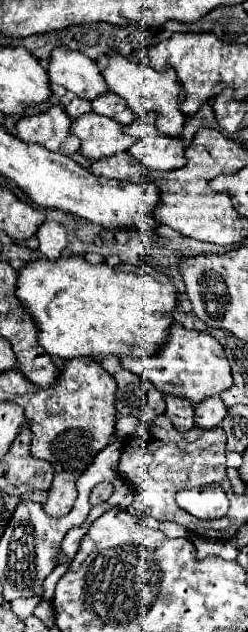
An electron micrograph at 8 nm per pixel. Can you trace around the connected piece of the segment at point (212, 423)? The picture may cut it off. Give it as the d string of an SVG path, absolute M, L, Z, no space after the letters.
M220 396L206 398L194 406L194 424L200 428L216 428L226 416L228 408Z

